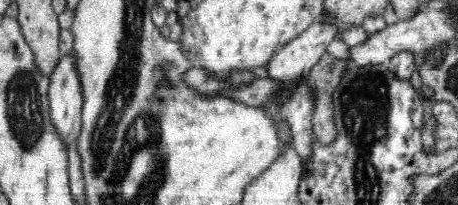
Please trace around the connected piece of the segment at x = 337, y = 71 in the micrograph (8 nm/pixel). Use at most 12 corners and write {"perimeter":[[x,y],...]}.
{"perimeter":[[324,54],[309,72],[313,133],[337,135],[332,92],[348,68]]}

